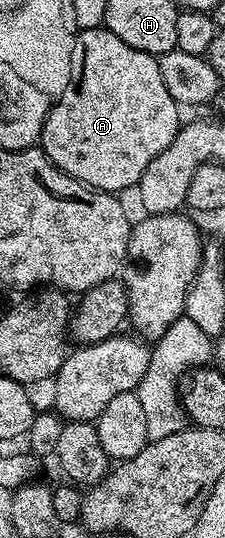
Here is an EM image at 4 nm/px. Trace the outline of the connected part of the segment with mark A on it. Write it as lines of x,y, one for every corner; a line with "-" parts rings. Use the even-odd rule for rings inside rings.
107,28
81,29
71,51
69,86
47,115
39,145
53,166
63,170
68,177
82,181
100,193
121,195
124,189
132,190
136,186
155,155
167,151
171,139
175,139
183,124
180,112
177,101
171,99
163,84
163,75
159,75
157,58
135,51
135,47
127,47
119,35

